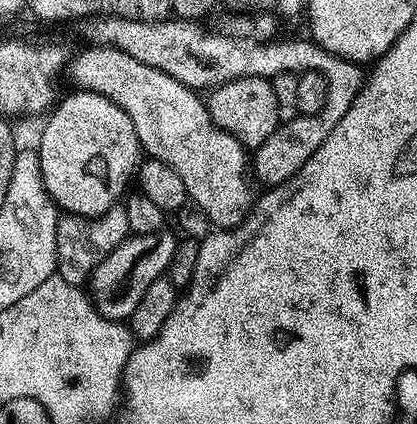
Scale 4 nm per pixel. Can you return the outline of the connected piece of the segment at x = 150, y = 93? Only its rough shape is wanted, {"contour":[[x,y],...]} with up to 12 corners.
{"contour":[[111,46],[69,63],[126,113],[211,227],[252,209],[248,154],[207,103]]}

